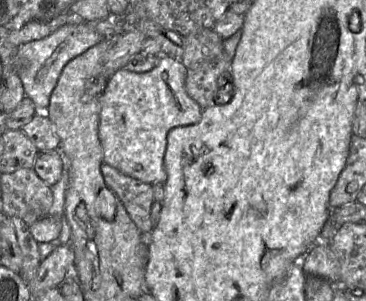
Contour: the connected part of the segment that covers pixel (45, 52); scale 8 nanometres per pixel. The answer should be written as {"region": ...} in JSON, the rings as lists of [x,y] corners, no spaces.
{"region":[[[86,22],[66,23],[44,38],[18,46],[17,54],[20,64],[23,64],[18,75],[25,96],[35,105],[36,115],[48,117],[50,96],[65,65],[102,40],[103,37]]]}

